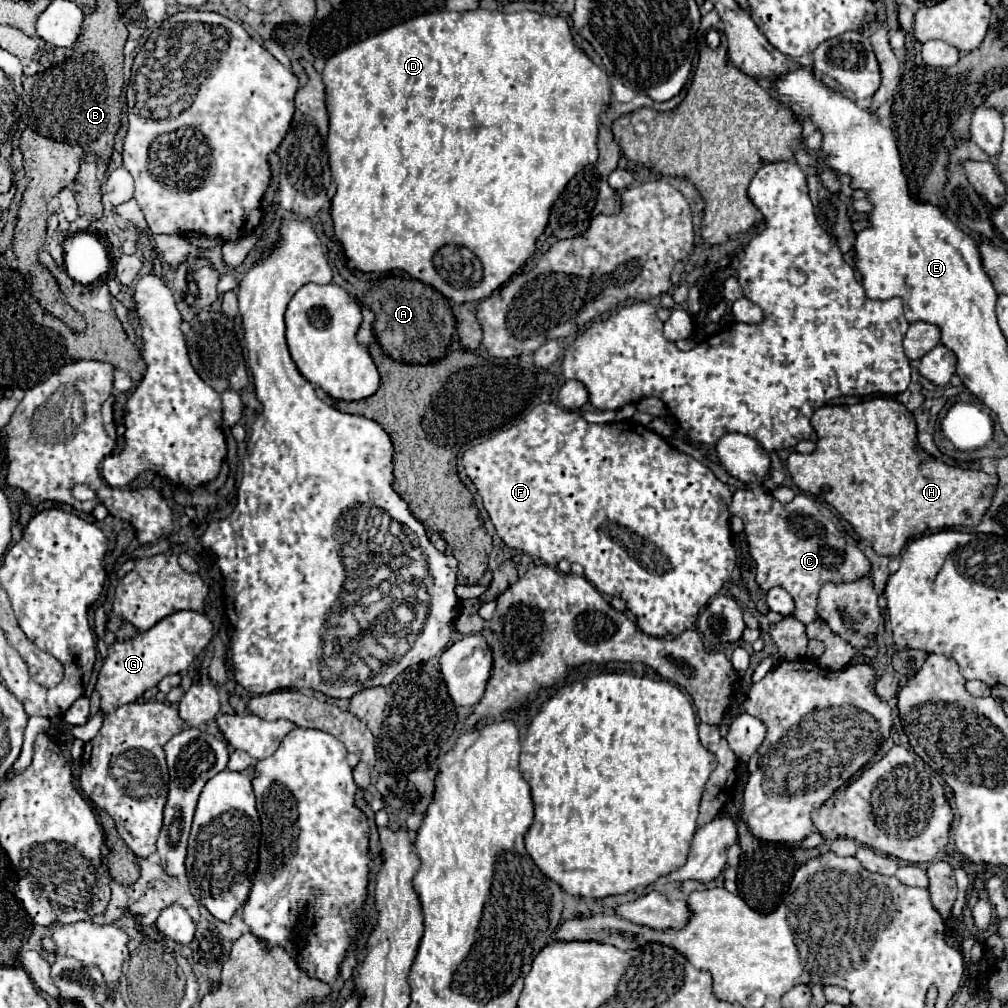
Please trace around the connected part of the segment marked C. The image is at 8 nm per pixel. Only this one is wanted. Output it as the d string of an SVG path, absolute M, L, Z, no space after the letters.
M752 486L752 488L742 488L736 490L732 496L730 512L744 522L744 532L750 548L750 556L756 562L756 582L762 590L768 590L772 586L782 586L796 602L794 616L810 624L816 620L816 598L818 590L826 580L834 582L844 582L852 578L860 578L864 574L870 574L870 562L868 558L858 550L856 540L850 536L838 532L834 524L834 514L828 510L828 506L814 496L808 494L798 494L790 504L780 504L774 500L768 492L762 490L762 486Z

